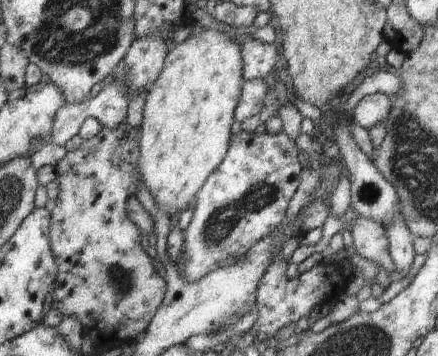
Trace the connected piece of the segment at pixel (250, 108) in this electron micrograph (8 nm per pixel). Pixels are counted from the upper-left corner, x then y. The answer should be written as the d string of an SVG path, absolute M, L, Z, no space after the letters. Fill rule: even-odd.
M264 79L245 80L241 88L240 102L235 108L234 120L242 123L250 116L260 115L266 102L268 88Z

